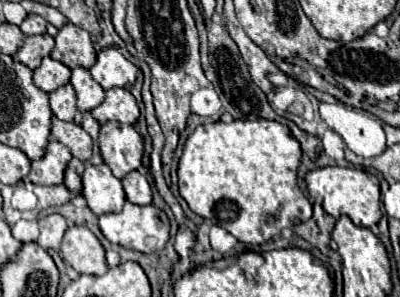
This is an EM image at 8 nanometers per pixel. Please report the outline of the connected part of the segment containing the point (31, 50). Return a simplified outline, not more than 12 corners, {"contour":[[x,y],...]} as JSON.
{"contour":[[48,33],[24,39],[16,61],[36,69],[54,49]]}

